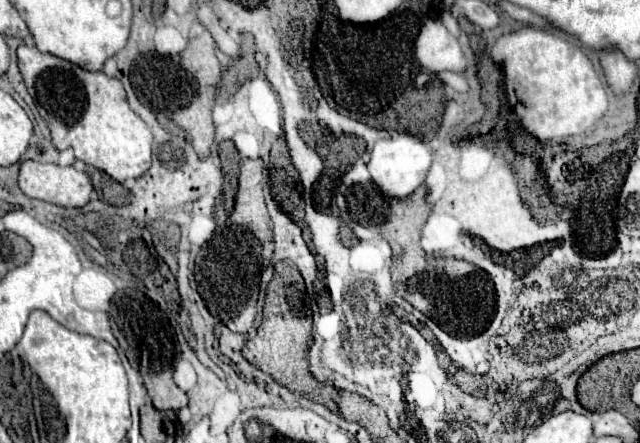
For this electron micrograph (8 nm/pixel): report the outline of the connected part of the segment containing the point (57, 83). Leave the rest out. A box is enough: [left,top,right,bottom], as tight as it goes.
[17,46,155,184]

